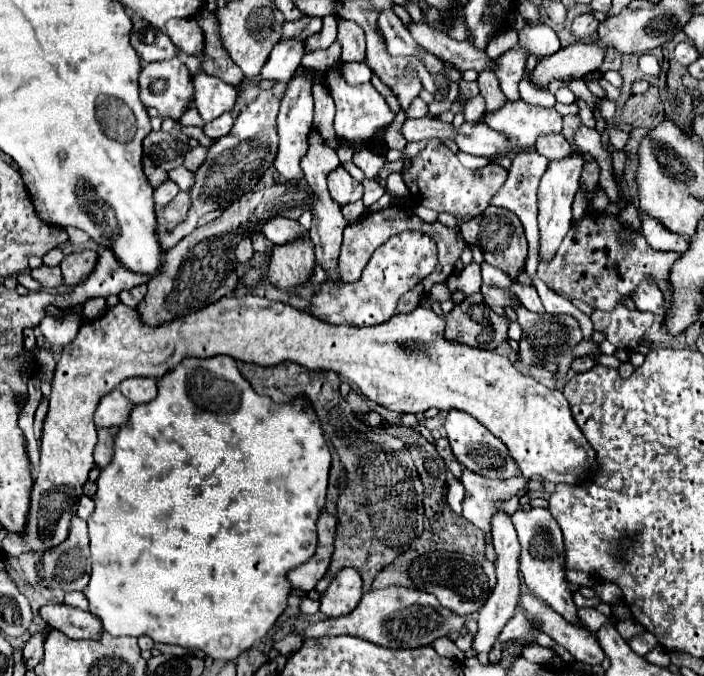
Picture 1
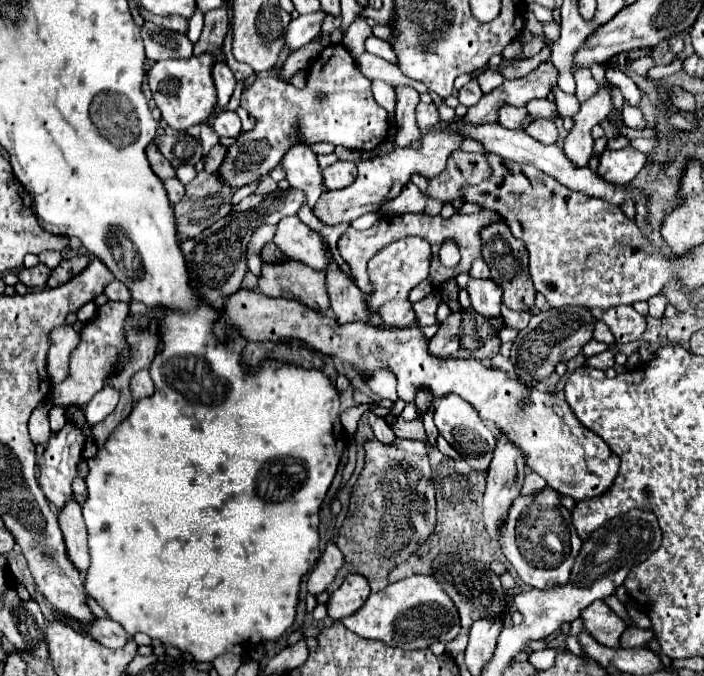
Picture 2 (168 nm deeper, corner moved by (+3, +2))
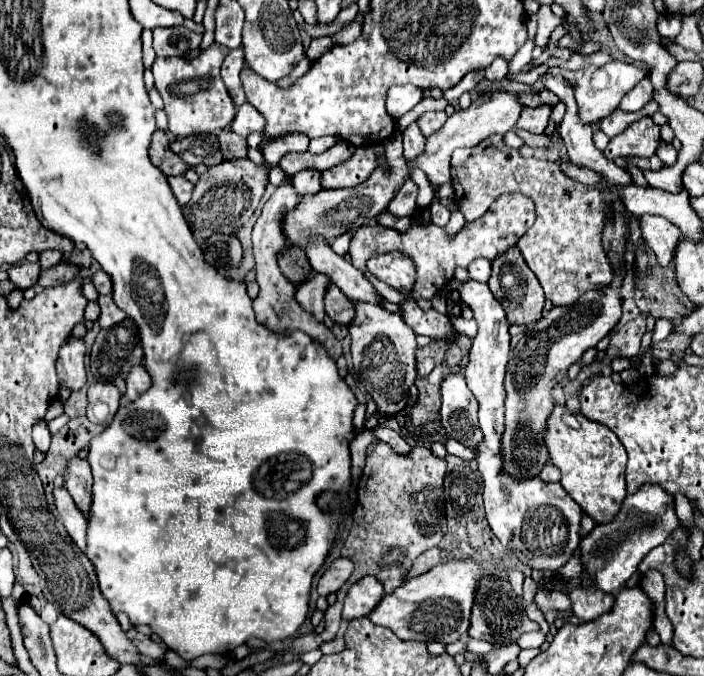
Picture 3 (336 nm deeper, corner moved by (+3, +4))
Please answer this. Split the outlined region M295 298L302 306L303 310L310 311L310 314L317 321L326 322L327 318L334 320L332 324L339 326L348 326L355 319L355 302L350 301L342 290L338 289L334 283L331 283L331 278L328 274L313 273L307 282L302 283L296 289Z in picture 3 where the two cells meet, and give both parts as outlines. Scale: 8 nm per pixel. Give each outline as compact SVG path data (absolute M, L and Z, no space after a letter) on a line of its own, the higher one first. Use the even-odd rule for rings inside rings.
M313 273L307 282L302 283L296 289L295 298L303 310L310 311L310 314L317 321L326 322L327 314L324 307L325 294L331 278L328 274Z
M330 283L326 291L324 307L328 320L334 320L334 326L347 327L355 319L355 302L350 301L334 283Z

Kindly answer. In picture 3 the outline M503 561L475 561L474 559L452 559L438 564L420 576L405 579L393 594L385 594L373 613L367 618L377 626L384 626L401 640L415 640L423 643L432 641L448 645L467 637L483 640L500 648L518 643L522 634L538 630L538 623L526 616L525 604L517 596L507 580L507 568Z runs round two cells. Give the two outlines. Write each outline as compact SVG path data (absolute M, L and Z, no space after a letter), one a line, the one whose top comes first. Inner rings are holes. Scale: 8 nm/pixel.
M452 559L438 564L426 574L405 579L393 594L385 594L367 618L377 626L390 629L401 640L423 643L436 641L445 645L466 640L479 583L483 579L507 579L507 568L504 565L503 561L474 559Z
M483 579L479 583L477 597L475 597L467 637L489 642L493 648L518 643L522 634L539 629L538 623L526 616L525 606L507 579Z

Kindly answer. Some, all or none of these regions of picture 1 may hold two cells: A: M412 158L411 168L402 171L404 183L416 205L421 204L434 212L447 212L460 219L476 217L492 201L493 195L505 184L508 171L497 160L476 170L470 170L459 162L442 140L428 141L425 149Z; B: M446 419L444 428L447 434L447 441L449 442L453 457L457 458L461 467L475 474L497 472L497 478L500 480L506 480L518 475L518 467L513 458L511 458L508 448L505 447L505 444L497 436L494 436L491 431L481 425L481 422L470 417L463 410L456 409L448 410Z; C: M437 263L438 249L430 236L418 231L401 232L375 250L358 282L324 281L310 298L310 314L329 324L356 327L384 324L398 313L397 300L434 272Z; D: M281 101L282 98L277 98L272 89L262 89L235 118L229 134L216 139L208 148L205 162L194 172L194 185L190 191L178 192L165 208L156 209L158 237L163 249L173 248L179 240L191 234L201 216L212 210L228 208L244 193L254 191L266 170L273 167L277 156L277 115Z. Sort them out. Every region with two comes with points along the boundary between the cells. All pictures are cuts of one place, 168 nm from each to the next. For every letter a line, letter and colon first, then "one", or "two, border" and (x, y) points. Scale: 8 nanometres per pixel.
A: one
B: one
C: one
D: two, border (190, 191), (191, 204), (186, 215), (176, 226), (158, 232)

